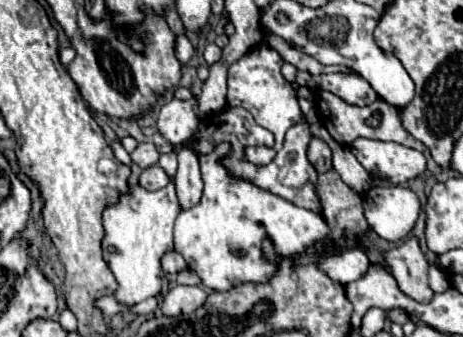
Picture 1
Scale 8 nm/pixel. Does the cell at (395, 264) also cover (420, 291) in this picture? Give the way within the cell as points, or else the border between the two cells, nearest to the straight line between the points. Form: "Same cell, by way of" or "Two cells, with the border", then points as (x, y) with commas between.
Same cell, by way of (410, 284)

